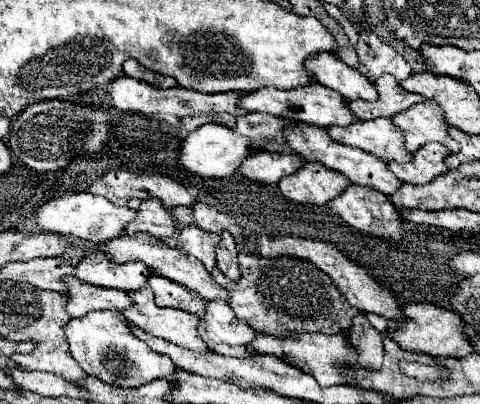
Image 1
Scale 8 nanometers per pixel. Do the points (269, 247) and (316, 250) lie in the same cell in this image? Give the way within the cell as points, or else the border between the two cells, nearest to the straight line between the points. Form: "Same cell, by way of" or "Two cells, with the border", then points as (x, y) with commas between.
Same cell, by way of (292, 245)

